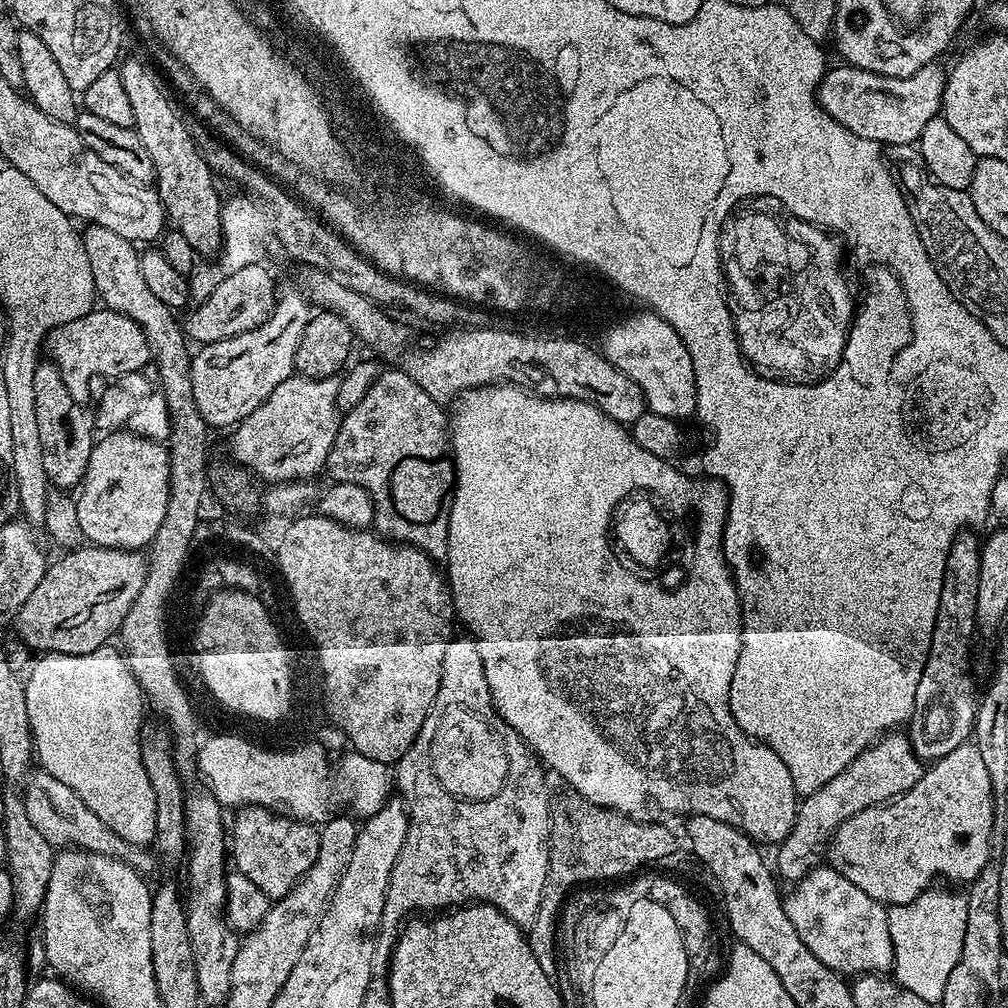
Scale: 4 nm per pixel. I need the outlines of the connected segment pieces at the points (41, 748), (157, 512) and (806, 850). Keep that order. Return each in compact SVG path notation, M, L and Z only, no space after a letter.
M105 646L94 650L90 654L62 654L61 652L49 652L41 655L39 659L31 665L30 671L24 680L24 693L26 694L26 714L30 714L30 726L33 737L38 738L38 764L48 775L58 778L58 782L66 782L114 834L121 836L126 842L137 846L148 846L156 839L156 802L154 800L154 786L150 786L150 778L146 776L146 766L142 766L142 754L140 753L140 742L142 731L140 727L144 724L144 708L146 710L146 697L140 691L140 684L134 678L130 670L127 659L123 651L115 647Z
M117 430L104 435L92 445L90 462L86 466L86 474L82 483L79 485L78 493L75 497L78 506L78 523L82 526L82 534L89 545L97 548L126 548L129 550L144 550L151 545L152 540L158 534L158 526L162 526L162 518L166 518L166 506L170 502L170 458L168 457L167 447L159 440L147 440L142 438L137 432L131 430Z
M892 730L871 744L866 751L858 754L838 778L830 778L814 794L803 797L796 810L796 821L792 833L779 845L780 853L776 856L775 867L788 880L800 882L809 869L817 867L825 855L830 839L840 824L854 818L875 804L887 804L888 801L901 796L924 773L925 765L912 753L912 744L907 735L900 730Z

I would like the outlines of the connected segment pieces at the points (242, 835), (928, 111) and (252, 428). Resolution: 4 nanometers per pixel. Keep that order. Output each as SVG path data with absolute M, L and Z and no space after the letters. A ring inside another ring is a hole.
M249 806L241 808L235 813L236 821L230 824L230 860L235 871L242 873L258 890L262 890L268 895L269 901L275 902L281 900L288 891L301 880L314 866L314 858L318 858L318 842L320 833L317 825L307 823L303 820L297 820L287 814L281 814L279 811L270 808L257 808Z
M847 62L841 63L841 65L841 68L829 67L825 71L824 79L820 81L818 99L824 112L830 114L832 120L837 120L839 124L846 126L846 130L850 130L850 134L858 134L858 138L870 138L881 146L916 144L926 122L941 115L946 72L945 69L939 68L941 66L939 63L933 62L922 66L922 70L910 74L906 78L874 74L870 70L854 68Z
M293 374L286 378L286 382L282 382L274 394L270 394L270 398L266 398L266 402L254 410L254 414L235 425L231 433L231 459L261 481L308 482L316 478L312 476L325 471L334 438L340 429L342 413L338 406L339 384L336 376Z

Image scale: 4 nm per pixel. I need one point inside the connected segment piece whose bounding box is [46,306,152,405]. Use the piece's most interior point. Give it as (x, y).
(102, 343)

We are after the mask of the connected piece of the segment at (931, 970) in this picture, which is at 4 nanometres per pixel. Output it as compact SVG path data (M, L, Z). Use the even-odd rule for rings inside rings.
M933 886L928 891L918 894L914 902L894 904L887 909L889 926L894 930L897 941L908 940L908 980L906 986L918 998L926 998L933 1006L939 1005L946 990L946 980L962 954L962 942L966 938L966 899L956 892L947 892L947 887Z

